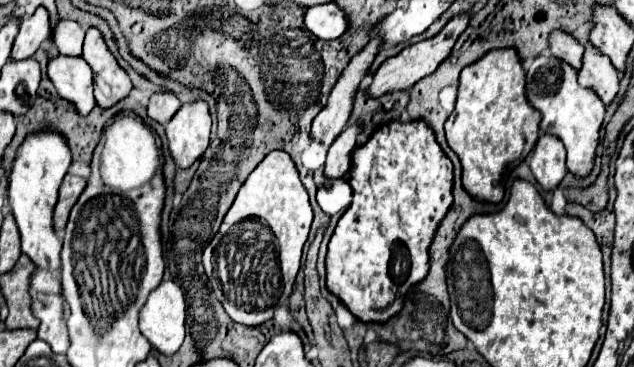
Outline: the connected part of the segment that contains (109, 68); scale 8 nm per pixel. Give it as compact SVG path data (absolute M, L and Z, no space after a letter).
M90 28L86 32L82 58L88 62L94 76L106 80L106 84L110 84L110 88L112 88L112 98L106 98L98 88L94 90L96 102L102 110L112 108L114 104L118 104L120 100L124 100L130 94L132 82L130 82L128 74L118 66L116 58L108 52L108 48L106 48L106 44L104 44L104 40L96 28Z

